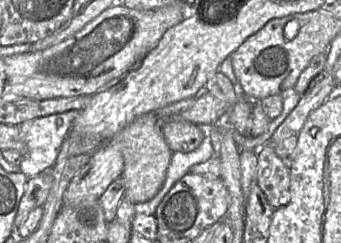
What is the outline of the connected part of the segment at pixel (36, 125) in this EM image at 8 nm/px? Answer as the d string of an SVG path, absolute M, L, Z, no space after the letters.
M70 110L56 113L18 125L20 136L27 147L19 172L30 178L53 167L62 142L78 112Z

